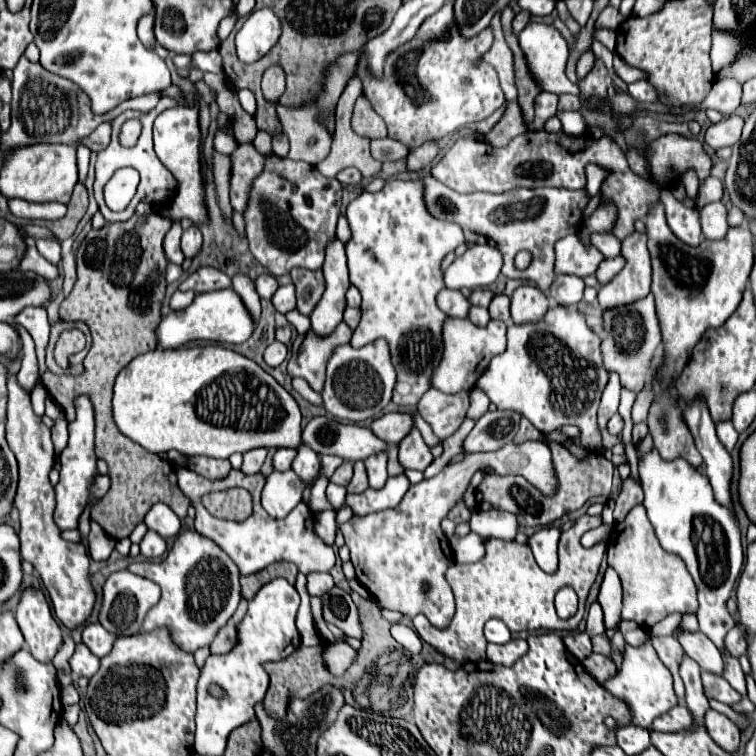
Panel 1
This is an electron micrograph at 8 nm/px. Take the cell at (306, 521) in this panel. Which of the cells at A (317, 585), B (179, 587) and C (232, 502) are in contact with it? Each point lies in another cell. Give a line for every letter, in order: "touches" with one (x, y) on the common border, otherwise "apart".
A: touches (317, 571)
B: touches (220, 548)
C: touches (225, 518)

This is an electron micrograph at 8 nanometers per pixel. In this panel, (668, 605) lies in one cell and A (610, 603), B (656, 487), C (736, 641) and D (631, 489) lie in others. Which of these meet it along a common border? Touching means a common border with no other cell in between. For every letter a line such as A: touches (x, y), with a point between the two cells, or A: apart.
A: touches (621, 589)
B: touches (672, 554)
C: apart
D: touches (628, 513)

